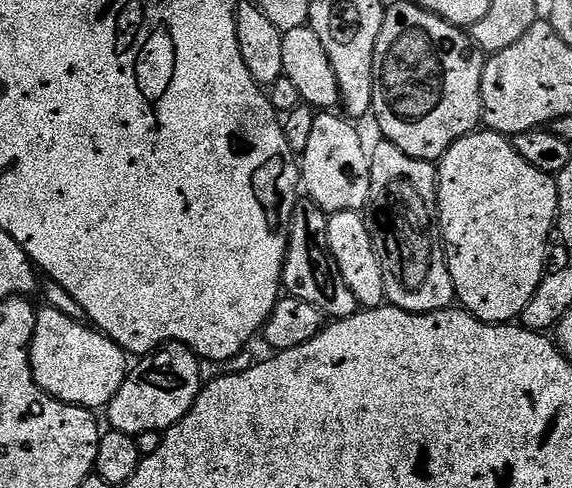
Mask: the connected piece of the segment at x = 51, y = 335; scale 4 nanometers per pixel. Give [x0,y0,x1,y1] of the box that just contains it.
[30,307,128,411]

